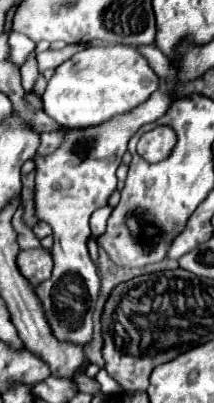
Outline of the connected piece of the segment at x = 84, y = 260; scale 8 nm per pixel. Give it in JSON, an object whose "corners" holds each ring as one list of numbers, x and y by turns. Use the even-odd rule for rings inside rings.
{"corners":[[161,82,157,94,153,94,143,106,135,108,131,114,111,118,111,122,103,122,93,128,69,132,61,148,51,156,41,158,37,164,35,215,52,228,54,243,51,252,54,267,53,276,41,282,35,288,35,294,41,300,51,332,59,342,85,346,93,340,93,312,99,298,101,280,87,252,89,218,97,208,107,206,109,196,117,186,117,154,125,154,131,134,135,134,141,124,155,122,167,112,167,108,171,106,171,96,167,94,173,88,175,84]]}

